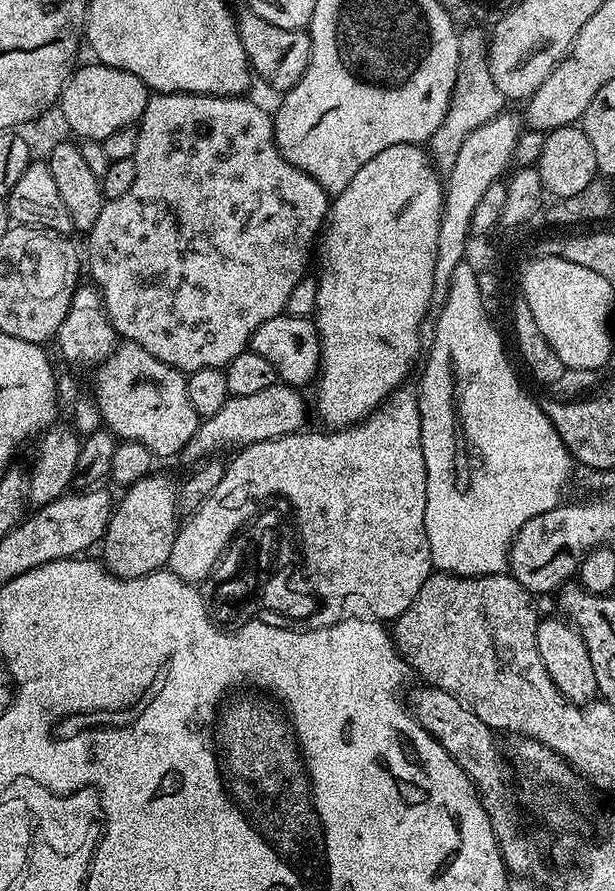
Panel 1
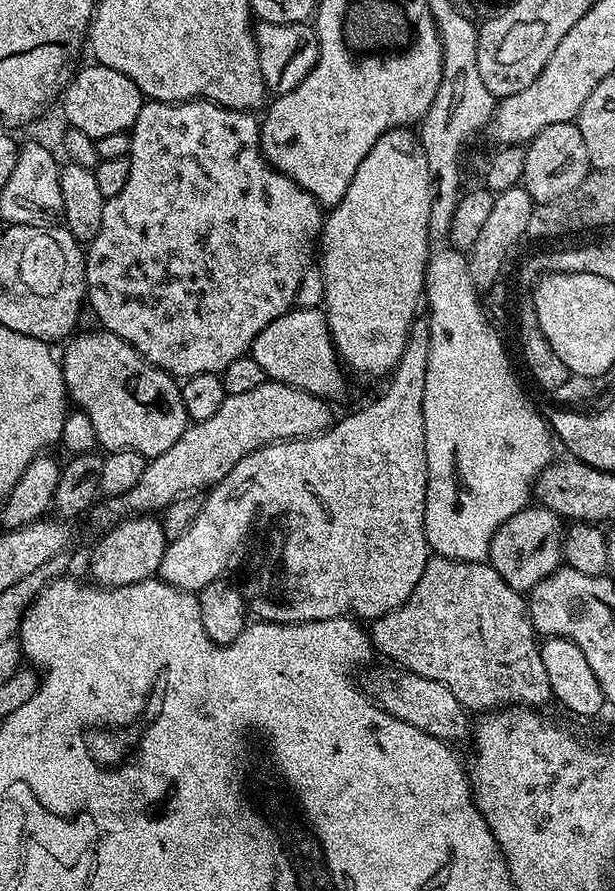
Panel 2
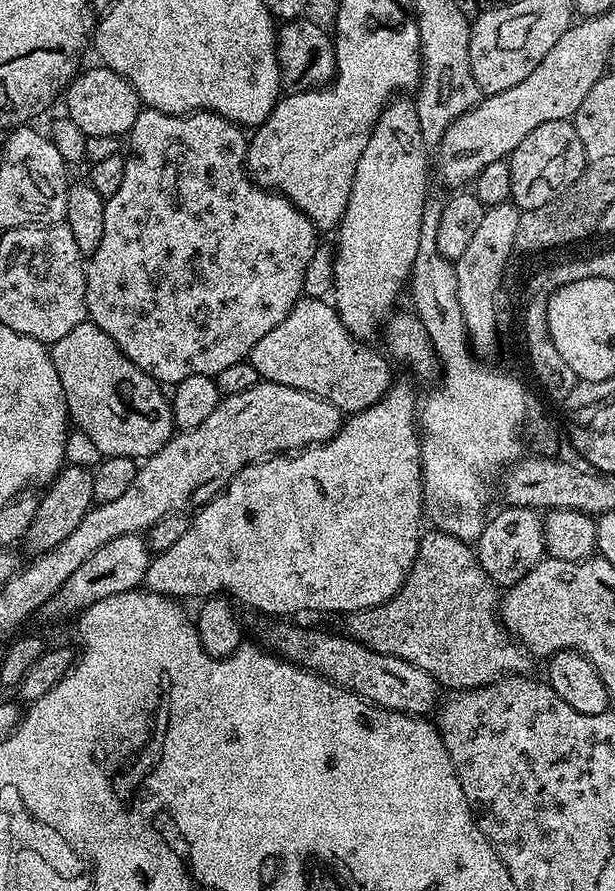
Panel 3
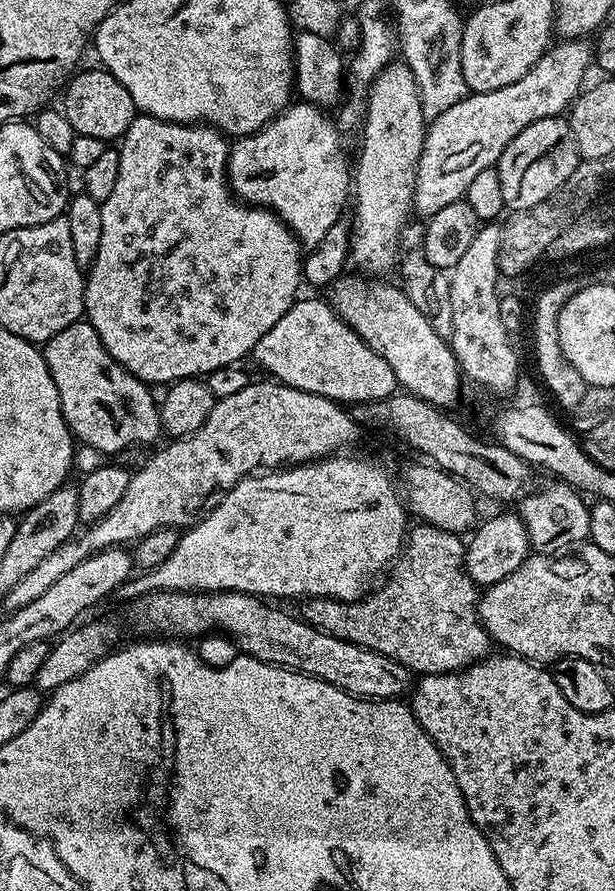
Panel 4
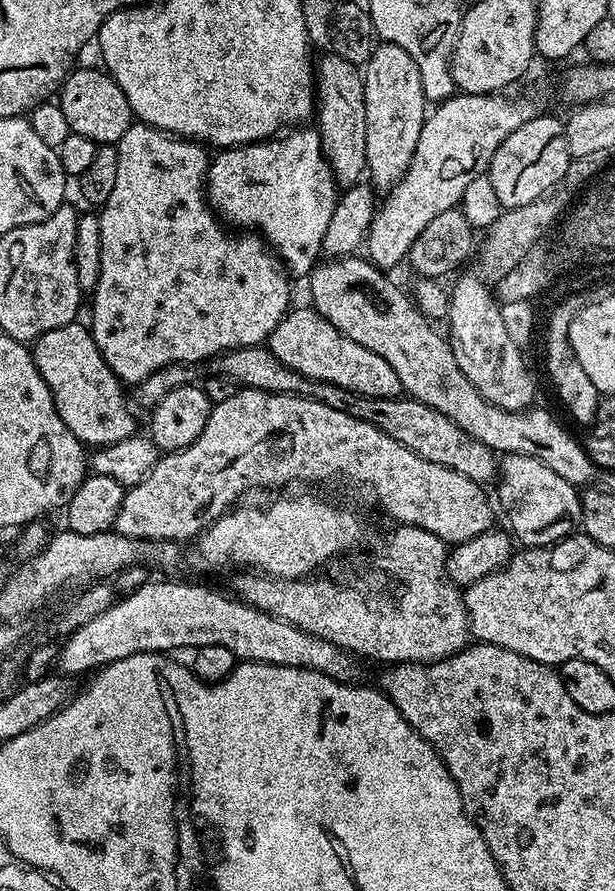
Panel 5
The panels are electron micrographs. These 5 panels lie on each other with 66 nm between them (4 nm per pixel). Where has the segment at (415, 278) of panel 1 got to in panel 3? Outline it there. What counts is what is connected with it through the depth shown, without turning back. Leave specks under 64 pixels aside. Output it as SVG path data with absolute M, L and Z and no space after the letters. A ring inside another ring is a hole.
M408 98L393 99L380 111L378 122L370 134L370 142L366 150L362 150L362 158L358 158L358 170L354 186L350 190L350 202L346 206L346 214L334 232L334 237L336 236L332 257L336 279L334 307L348 335L360 342L367 341L367 336L374 335L376 331L377 335L381 331L382 325L393 315L397 307L395 304L400 291L403 288L405 291L409 283L414 266L414 254L418 254L424 202L430 195L428 189L430 148L424 143L420 133L415 103L411 99L404 99Z

